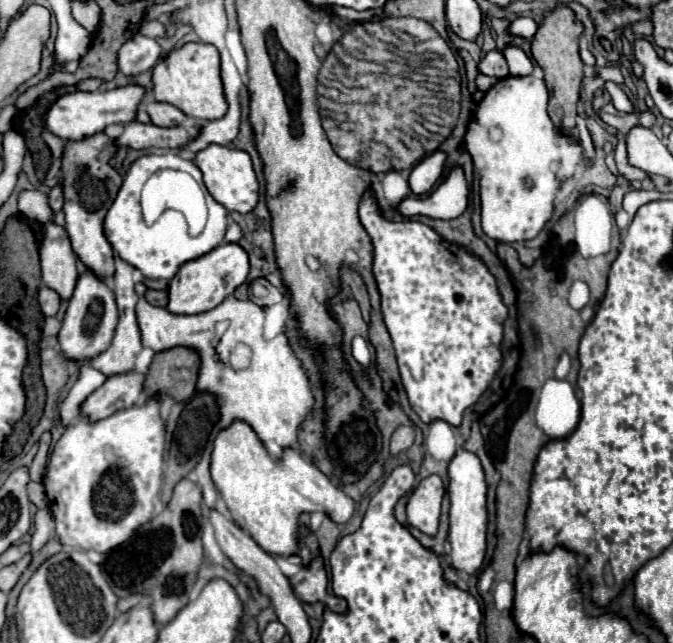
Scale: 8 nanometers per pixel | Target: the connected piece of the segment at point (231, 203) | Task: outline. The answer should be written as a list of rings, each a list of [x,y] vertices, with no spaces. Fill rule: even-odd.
[[[210,144],[208,148],[200,150],[196,154],[194,164],[202,170],[204,174],[204,184],[212,198],[220,202],[226,210],[234,210],[240,214],[250,212],[256,202],[258,202],[258,180],[250,162],[250,156],[242,150],[236,150],[232,146],[220,146],[220,144]]]

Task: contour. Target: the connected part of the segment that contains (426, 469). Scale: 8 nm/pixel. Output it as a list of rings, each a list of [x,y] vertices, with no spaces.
[[[430,454],[424,456],[424,462],[420,466],[420,472],[418,472],[418,478],[428,478],[432,474],[438,474],[442,480],[446,480],[446,462],[440,462],[436,458],[432,458]]]

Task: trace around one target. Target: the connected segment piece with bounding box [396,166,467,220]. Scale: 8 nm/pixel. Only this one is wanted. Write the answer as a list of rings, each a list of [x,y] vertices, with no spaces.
[[[454,166],[438,188],[420,200],[402,200],[398,212],[402,216],[428,216],[436,220],[458,218],[467,207],[465,174],[460,166]]]

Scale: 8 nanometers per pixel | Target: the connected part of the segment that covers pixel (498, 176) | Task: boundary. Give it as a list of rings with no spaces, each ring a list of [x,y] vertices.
[[[506,76],[480,100],[466,128],[462,148],[470,154],[480,175],[482,230],[498,242],[532,240],[550,220],[554,196],[578,164],[582,148],[576,138],[566,138],[554,128],[546,108],[548,90],[544,80]]]

